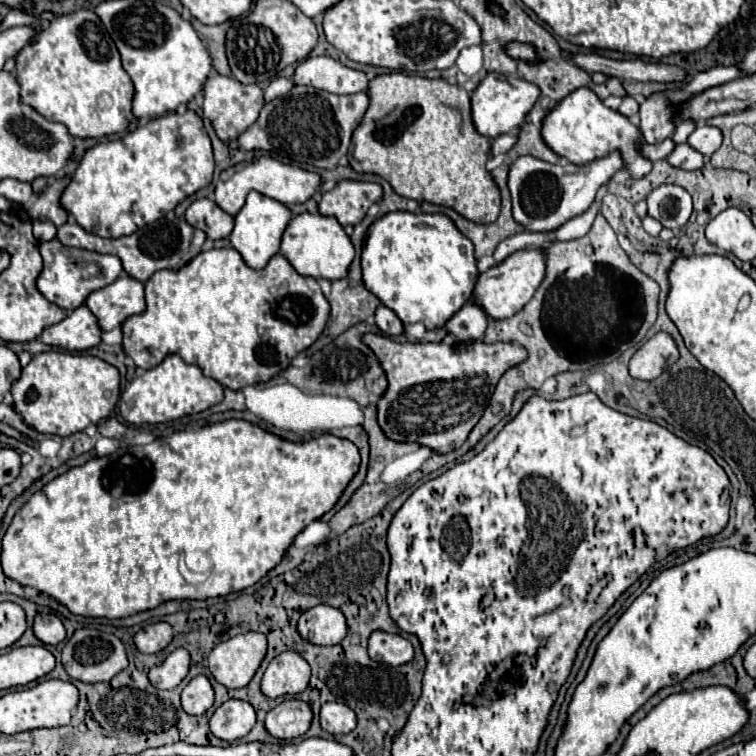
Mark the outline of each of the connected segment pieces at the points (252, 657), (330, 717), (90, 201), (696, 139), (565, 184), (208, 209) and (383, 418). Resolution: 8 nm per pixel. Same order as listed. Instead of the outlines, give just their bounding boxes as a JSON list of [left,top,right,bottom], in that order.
[[209,632,267,688],[319,702,357,734],[61,110,215,238],[687,124,723,156],[509,152,623,232],[185,198,235,240],[363,334,527,454]]

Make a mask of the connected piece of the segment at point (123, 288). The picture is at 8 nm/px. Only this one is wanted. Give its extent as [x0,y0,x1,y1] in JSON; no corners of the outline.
[87,272,145,330]

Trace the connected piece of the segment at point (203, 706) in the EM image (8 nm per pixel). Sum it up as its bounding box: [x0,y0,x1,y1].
[181,676,213,714]

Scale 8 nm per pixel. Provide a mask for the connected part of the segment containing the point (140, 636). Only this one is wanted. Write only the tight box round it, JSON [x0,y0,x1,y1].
[133,622,173,654]

